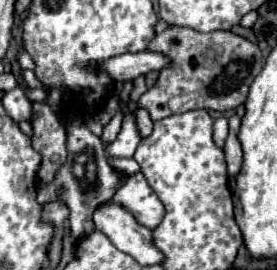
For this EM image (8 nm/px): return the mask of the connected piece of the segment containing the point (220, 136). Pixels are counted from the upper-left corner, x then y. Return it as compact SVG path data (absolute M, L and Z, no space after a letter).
M219 117L219 119L215 119L215 123L213 123L213 141L217 143L217 147L221 147L223 149L223 145L225 145L225 139L227 139L227 117Z

